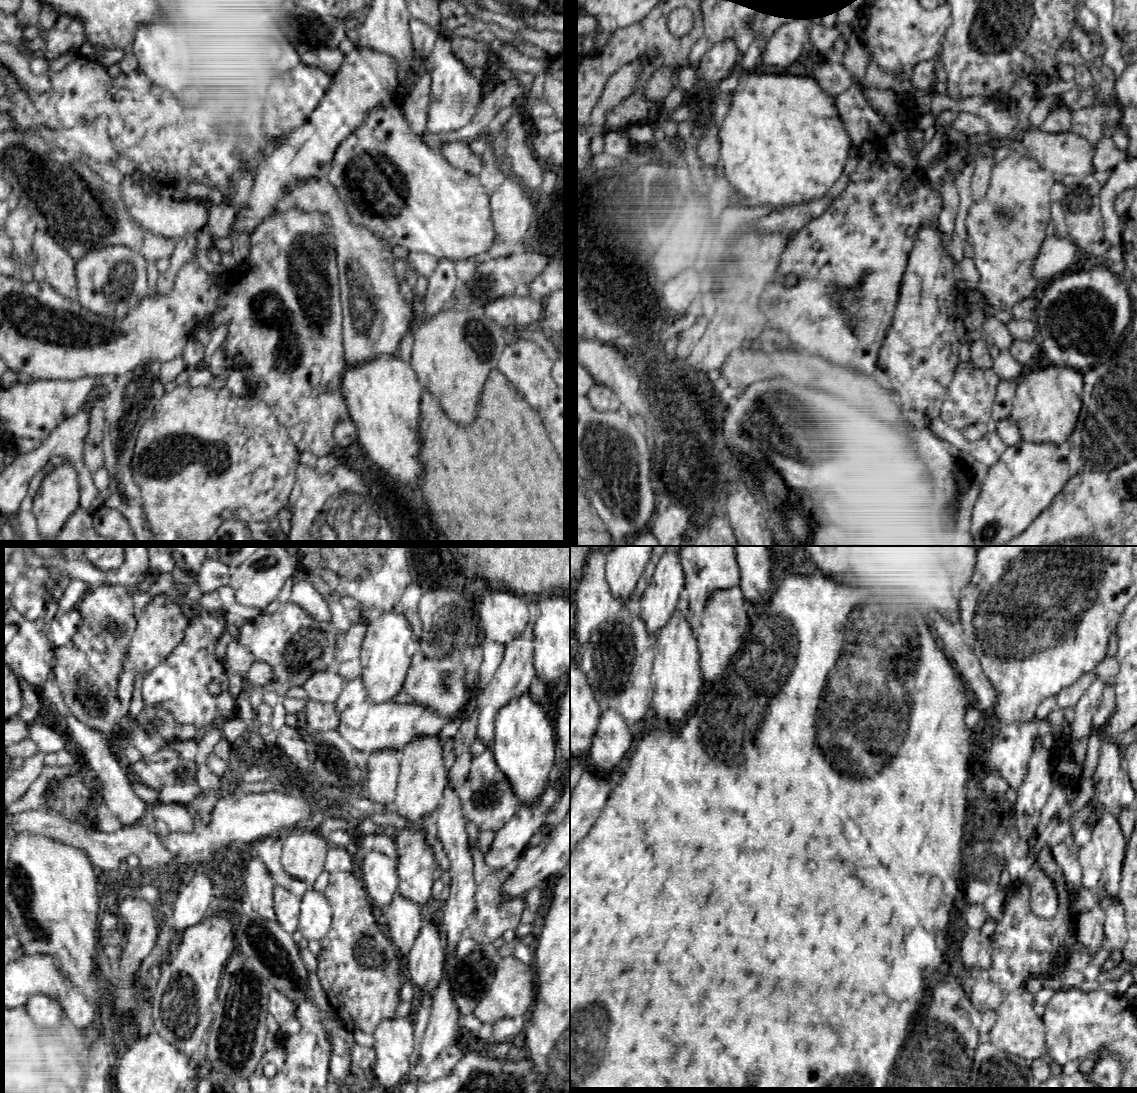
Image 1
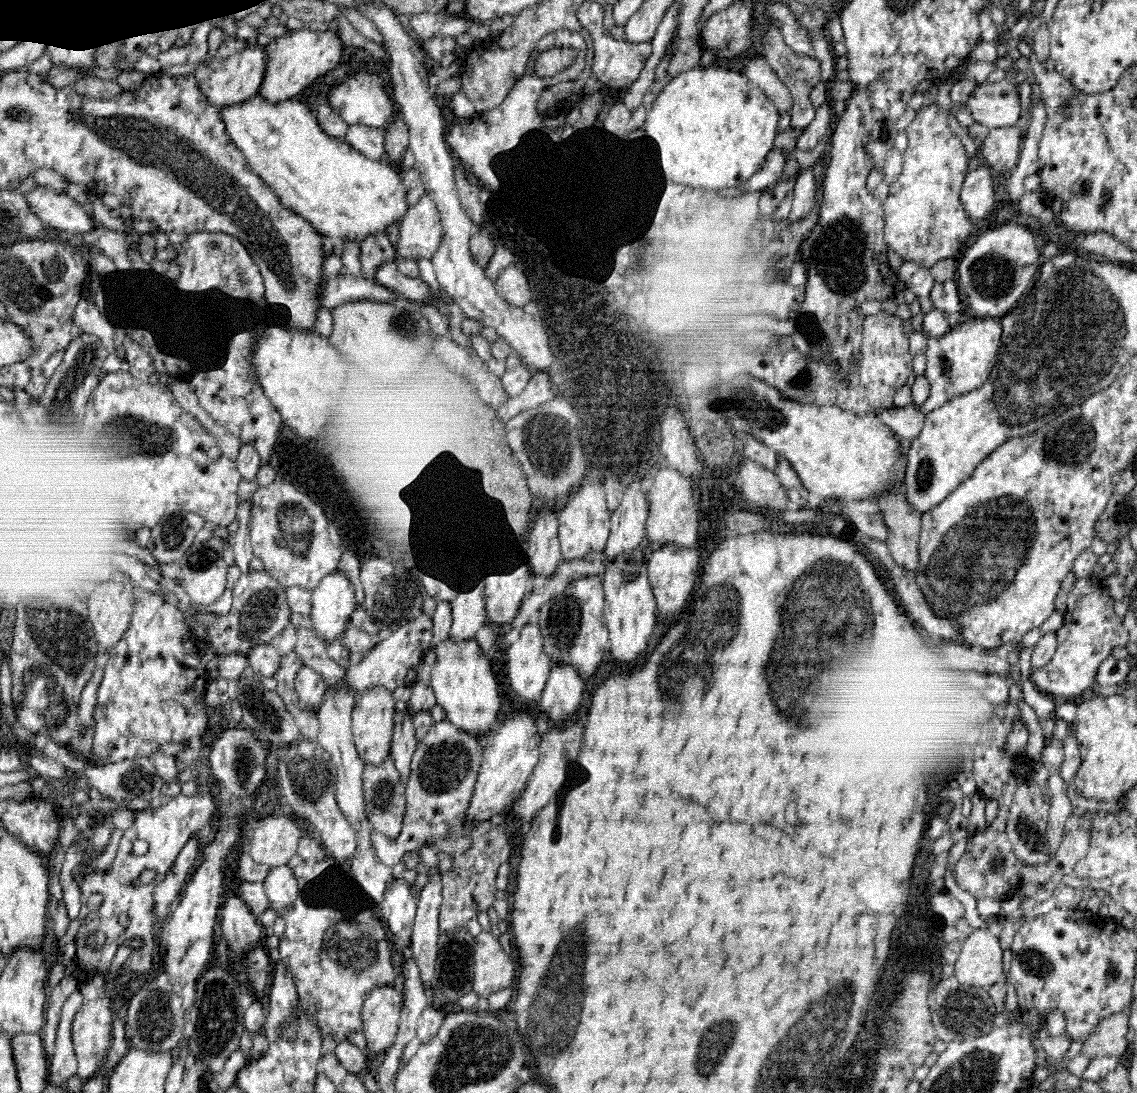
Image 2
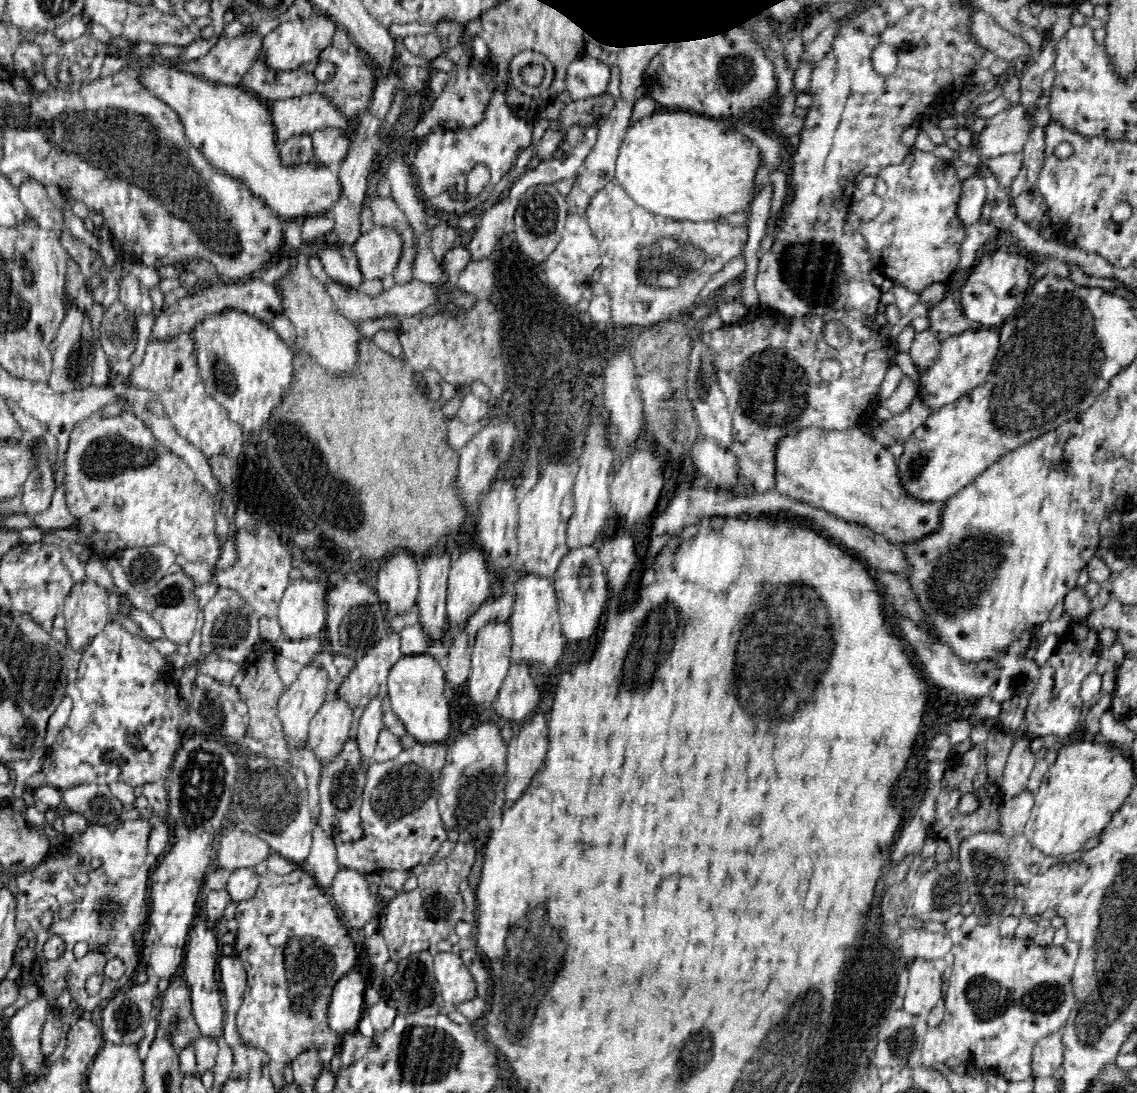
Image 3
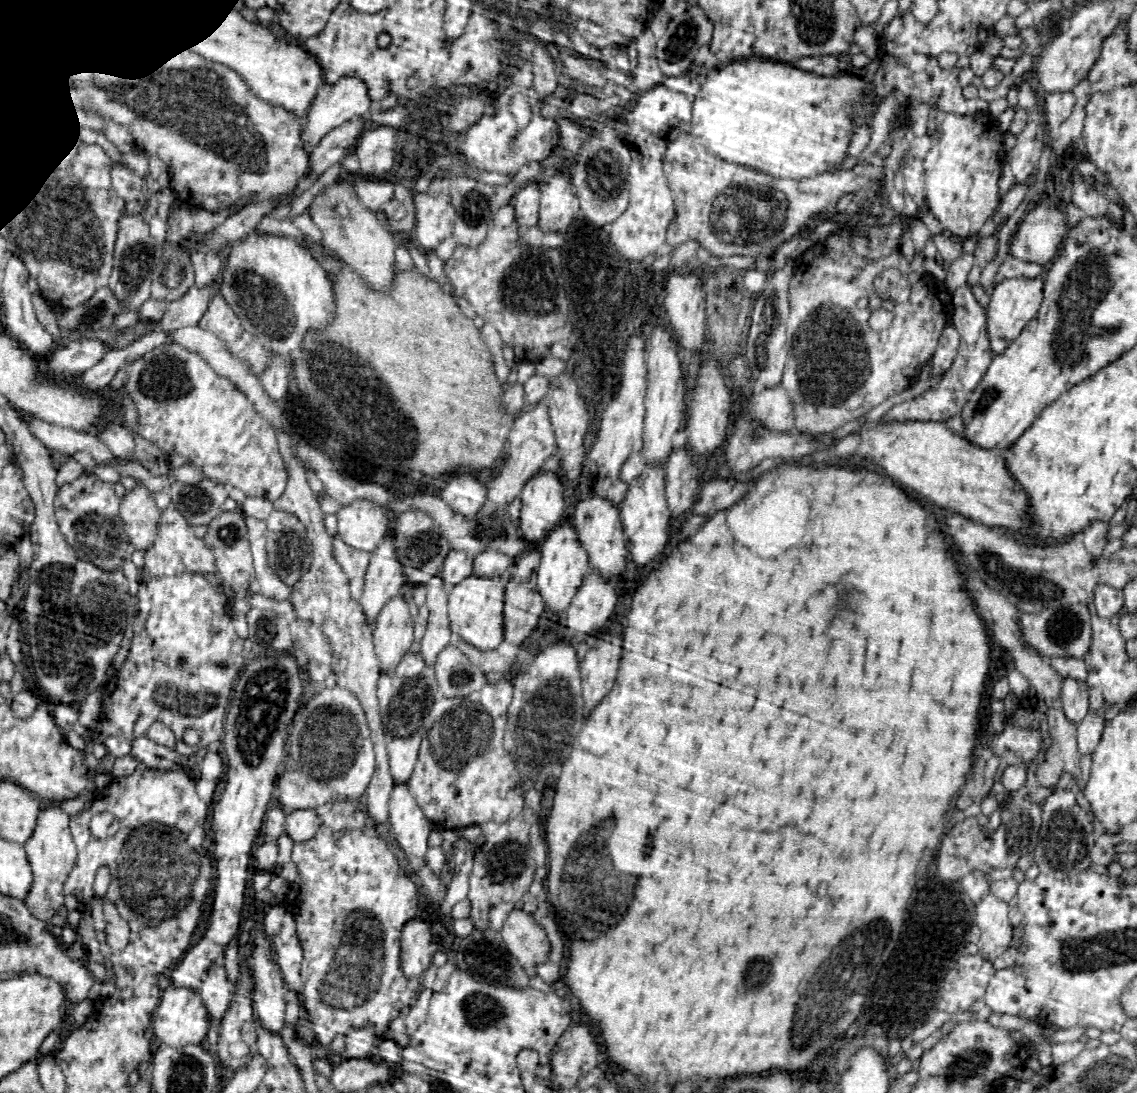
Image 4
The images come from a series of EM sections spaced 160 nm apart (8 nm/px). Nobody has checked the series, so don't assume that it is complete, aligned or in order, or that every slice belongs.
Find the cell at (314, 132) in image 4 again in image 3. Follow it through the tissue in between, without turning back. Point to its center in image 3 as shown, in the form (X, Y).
(301, 115)

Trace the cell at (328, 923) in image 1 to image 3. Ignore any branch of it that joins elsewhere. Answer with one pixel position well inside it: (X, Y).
(243, 883)

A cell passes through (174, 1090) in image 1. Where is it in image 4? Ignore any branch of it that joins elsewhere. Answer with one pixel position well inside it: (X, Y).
(183, 1020)

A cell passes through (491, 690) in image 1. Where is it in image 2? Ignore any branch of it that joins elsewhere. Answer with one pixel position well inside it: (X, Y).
(469, 609)

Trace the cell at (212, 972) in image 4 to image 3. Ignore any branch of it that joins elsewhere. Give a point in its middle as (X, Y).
(163, 1075)

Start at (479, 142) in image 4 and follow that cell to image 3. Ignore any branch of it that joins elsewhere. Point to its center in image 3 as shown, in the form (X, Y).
(447, 157)

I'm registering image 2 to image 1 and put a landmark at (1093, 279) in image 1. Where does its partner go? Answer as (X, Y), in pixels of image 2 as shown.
(1007, 233)

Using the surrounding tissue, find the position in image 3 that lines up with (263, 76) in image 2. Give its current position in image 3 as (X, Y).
(232, 75)

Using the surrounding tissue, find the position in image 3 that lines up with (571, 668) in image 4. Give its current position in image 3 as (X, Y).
(504, 730)

